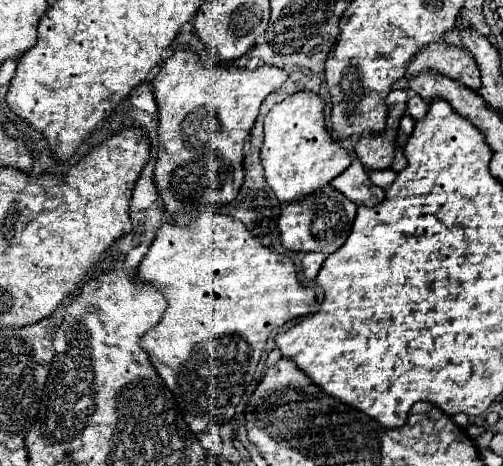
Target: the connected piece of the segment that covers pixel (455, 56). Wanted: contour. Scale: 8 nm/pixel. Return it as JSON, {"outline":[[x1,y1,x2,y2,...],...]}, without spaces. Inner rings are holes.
{"outline":[[445,41,433,43,431,47,425,47,423,51,419,51,419,55,407,67,405,79,419,75,423,71,437,71,473,91,479,91,479,87,481,87,479,67,471,59,469,51,449,45]]}

